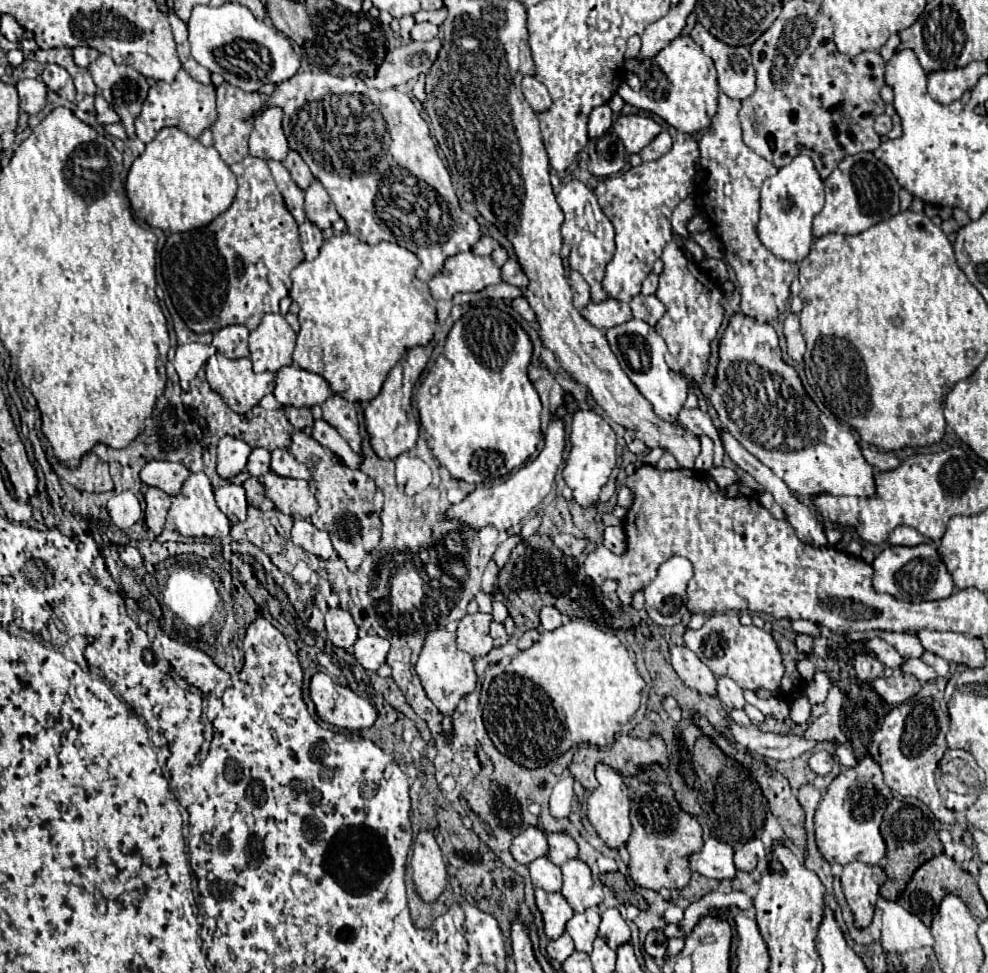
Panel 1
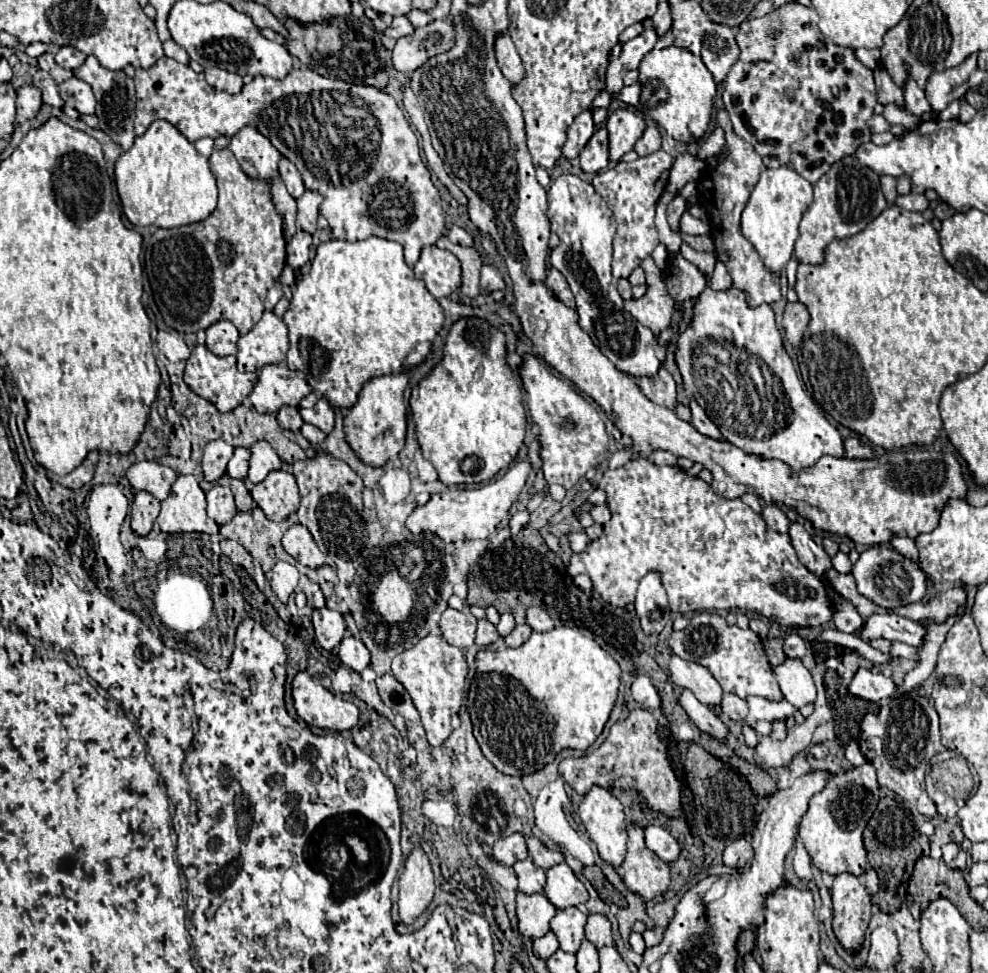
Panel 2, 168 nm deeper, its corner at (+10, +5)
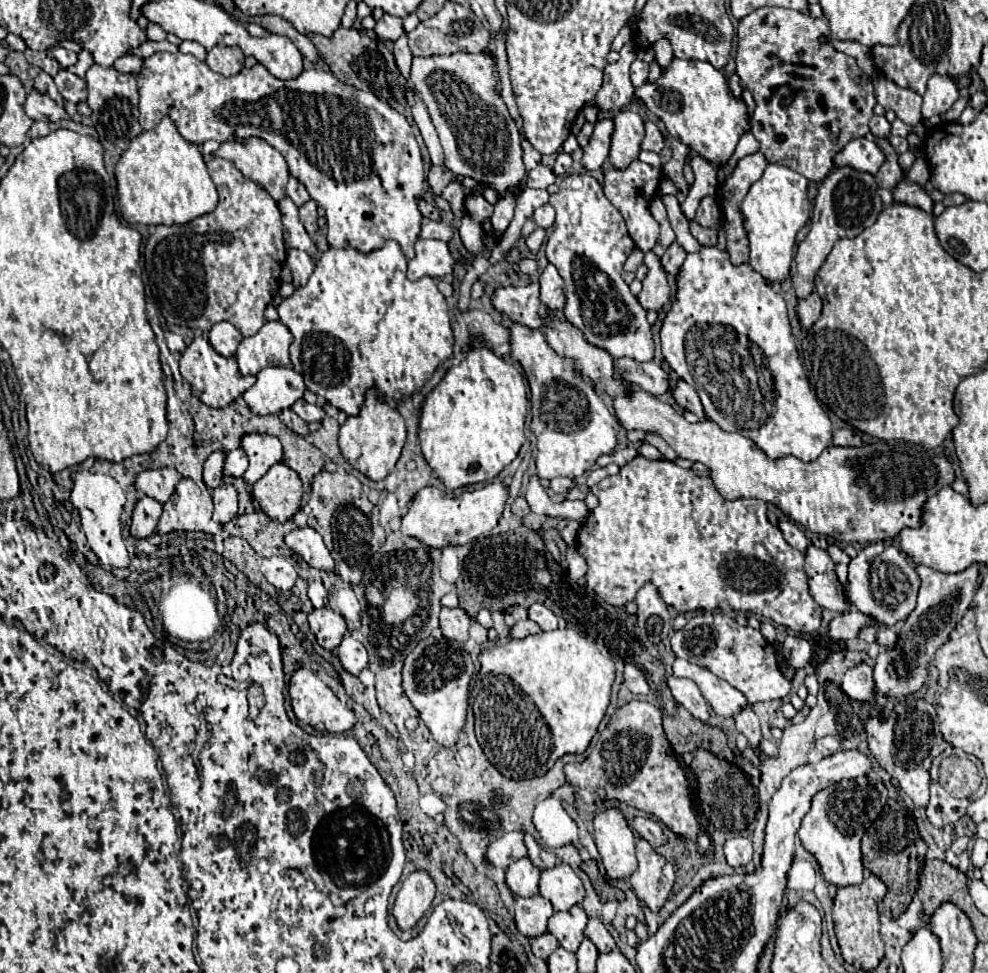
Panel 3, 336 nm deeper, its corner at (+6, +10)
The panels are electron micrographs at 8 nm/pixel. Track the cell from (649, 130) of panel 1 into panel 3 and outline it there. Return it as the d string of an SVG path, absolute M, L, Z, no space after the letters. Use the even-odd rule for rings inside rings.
M620 110L614 116L614 134L610 148L610 162L614 168L628 168L640 154L640 142L644 138L644 120L632 110Z

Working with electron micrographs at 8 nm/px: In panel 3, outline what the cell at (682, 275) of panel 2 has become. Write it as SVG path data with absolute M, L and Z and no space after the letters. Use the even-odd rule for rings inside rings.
M672 242L672 244L666 248L666 252L664 252L664 256L660 258L660 262L662 262L662 266L664 266L664 270L666 270L668 274L676 276L676 274L678 274L678 268L680 268L682 262L684 262L684 258L686 258L684 248L678 246L676 242Z

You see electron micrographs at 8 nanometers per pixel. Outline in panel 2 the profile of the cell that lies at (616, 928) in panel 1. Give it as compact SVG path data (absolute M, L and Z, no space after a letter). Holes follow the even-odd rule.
M590 913L586 923L586 939L592 941L598 949L604 945L614 945L612 923L602 913Z

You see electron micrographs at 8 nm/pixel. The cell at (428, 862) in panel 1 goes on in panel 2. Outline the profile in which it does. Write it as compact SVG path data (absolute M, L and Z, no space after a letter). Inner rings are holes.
M418 845L406 857L404 873L400 875L400 895L398 907L400 917L408 925L412 923L432 901L434 897L434 873L428 861L428 855Z

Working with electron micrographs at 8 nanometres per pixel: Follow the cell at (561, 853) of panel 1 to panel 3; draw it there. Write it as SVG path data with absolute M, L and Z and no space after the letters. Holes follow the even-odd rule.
M524 834L524 844L528 848L528 858L532 860L532 864L540 870L548 870L548 868L554 868L556 866L556 854L552 852L546 852L540 848L540 844L532 838L532 834Z

